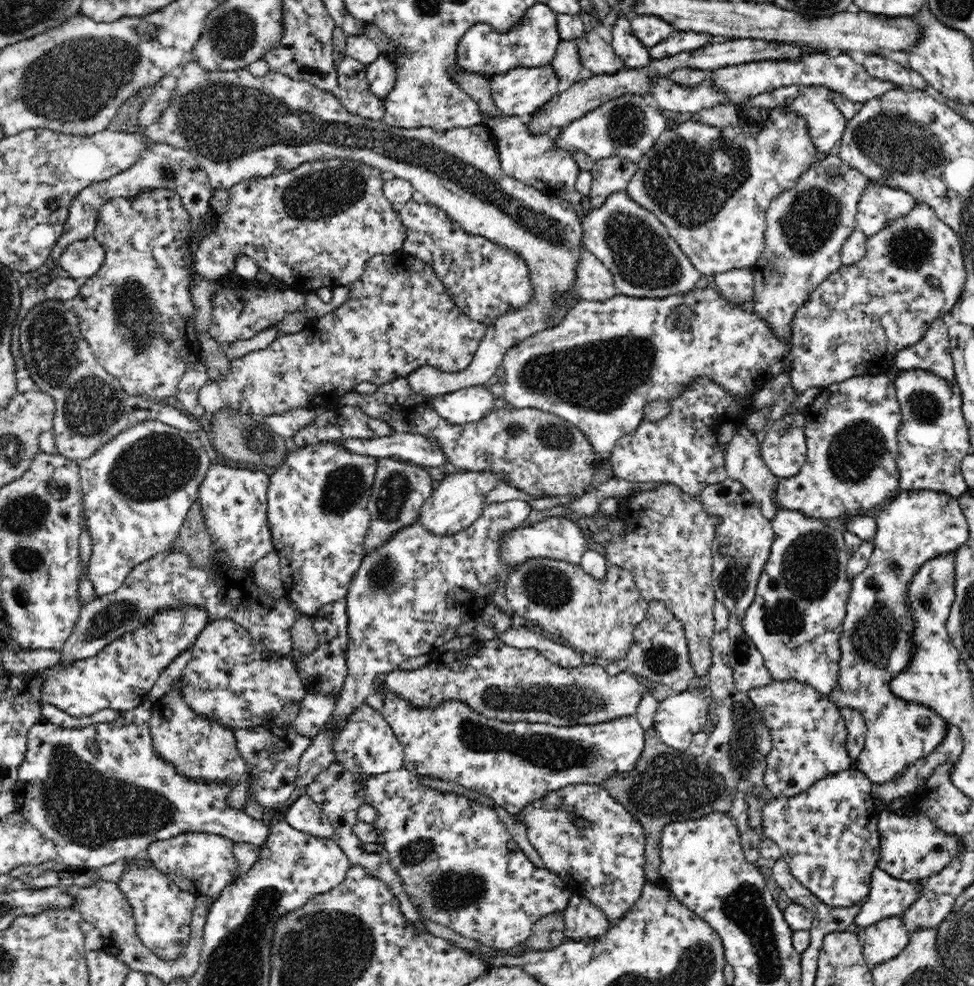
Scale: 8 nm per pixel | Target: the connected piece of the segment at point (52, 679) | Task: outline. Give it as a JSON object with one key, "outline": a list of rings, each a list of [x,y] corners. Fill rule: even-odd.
{"outline":[[[186,606],[161,610],[146,626],[128,631],[108,643],[96,656],[68,665],[38,671],[43,678],[40,700],[76,718],[90,716],[102,709],[124,711],[136,708],[147,699],[160,672],[184,650],[191,647],[209,624],[206,609]]]}

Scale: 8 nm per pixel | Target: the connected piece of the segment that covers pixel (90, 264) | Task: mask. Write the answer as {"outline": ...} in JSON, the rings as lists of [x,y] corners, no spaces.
{"outline":[[[93,236],[70,244],[56,261],[65,275],[79,281],[92,278],[106,258],[106,250]]]}

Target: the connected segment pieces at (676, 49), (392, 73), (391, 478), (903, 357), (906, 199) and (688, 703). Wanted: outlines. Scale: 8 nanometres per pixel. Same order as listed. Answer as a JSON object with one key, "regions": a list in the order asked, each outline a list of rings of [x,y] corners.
{"regions":[[[[677,31],[656,46],[648,47],[650,60],[660,60],[675,56],[678,53],[693,52],[710,43],[708,33],[698,31]]],[[[378,54],[374,62],[366,65],[365,81],[367,89],[378,98],[383,99],[395,84],[397,65],[384,54]]],[[[390,458],[377,459],[374,484],[367,506],[371,521],[365,536],[365,552],[382,544],[392,532],[398,532],[402,526],[417,522],[421,506],[432,494],[434,487],[435,483],[428,472],[419,465]]],[[[936,318],[928,332],[916,345],[906,346],[895,355],[894,367],[900,371],[912,368],[930,370],[956,387],[947,324],[943,318]]],[[[869,182],[857,206],[857,228],[872,238],[888,222],[908,214],[916,203],[916,199],[902,189]]],[[[700,688],[673,693],[658,703],[652,726],[664,744],[686,751],[694,734],[710,726],[709,704]]]]}

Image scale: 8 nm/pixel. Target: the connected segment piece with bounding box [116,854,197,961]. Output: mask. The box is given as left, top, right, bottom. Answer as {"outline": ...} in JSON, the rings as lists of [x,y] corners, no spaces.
{"outline":[[[142,854],[135,858],[124,858],[126,869],[116,882],[123,891],[124,898],[132,908],[136,922],[136,932],[143,945],[149,948],[160,959],[175,961],[187,947],[190,934],[190,923],[195,911],[196,897],[169,879],[162,871],[154,867],[153,862]]]}

